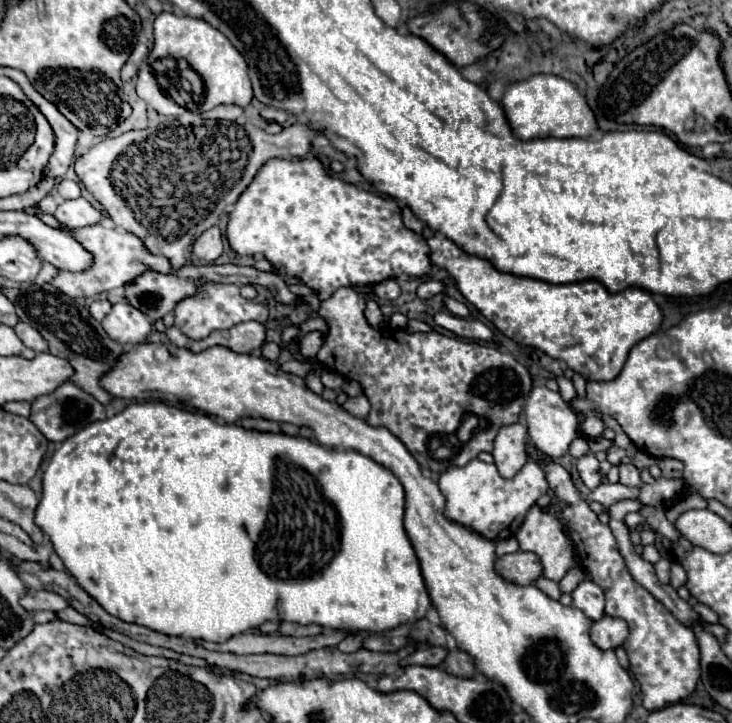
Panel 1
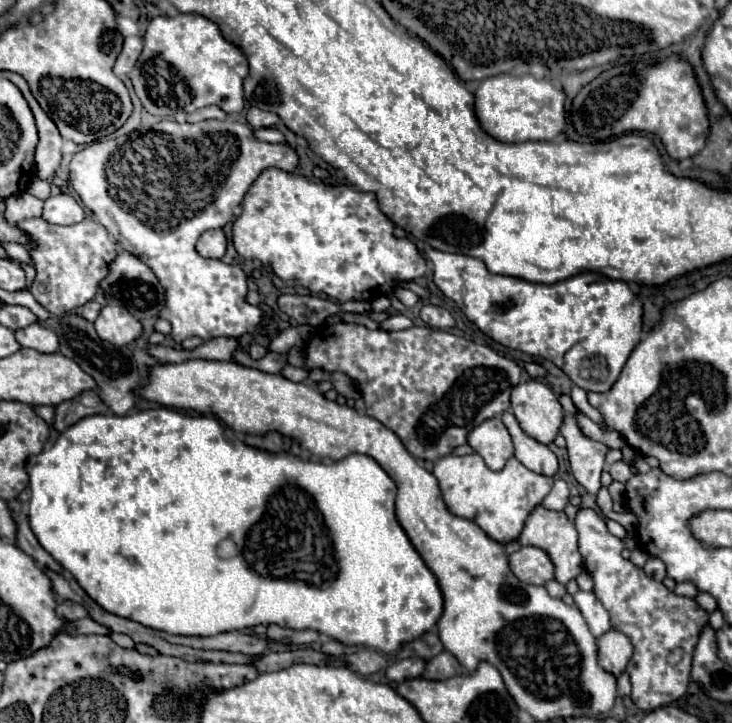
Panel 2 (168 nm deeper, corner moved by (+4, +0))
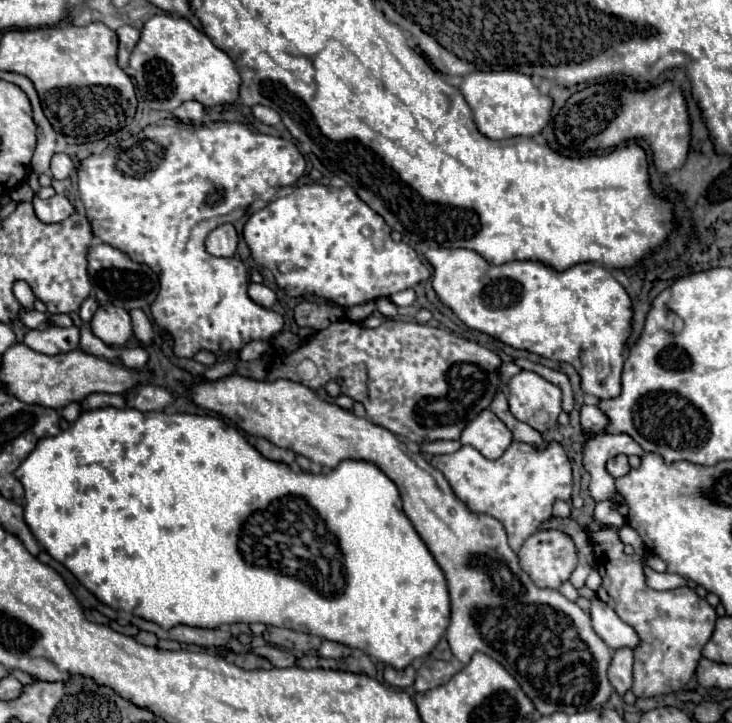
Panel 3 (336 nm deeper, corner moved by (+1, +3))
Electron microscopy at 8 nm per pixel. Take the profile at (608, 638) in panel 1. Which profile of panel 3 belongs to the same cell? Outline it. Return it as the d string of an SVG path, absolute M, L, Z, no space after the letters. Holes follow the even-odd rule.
M617 648L613 652L613 660L609 664L609 682L623 696L633 684L633 650Z

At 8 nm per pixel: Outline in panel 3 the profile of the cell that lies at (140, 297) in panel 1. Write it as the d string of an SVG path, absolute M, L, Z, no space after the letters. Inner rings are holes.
M95 242L89 248L87 258L89 258L89 278L91 278L91 286L97 298L103 298L103 294L107 294L107 300L115 306L119 306L121 302L125 310L139 308L147 316L151 316L149 308L159 294L159 276L147 264L139 264L131 260L125 252L103 242Z

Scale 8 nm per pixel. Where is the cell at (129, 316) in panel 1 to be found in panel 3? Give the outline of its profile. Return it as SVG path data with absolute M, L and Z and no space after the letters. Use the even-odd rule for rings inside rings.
M113 304L99 306L99 310L91 320L91 330L109 346L123 346L133 336L129 312Z

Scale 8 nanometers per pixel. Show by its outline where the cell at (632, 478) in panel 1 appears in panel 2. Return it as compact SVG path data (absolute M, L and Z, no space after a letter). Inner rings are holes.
M618 461L618 463L608 465L608 473L612 475L614 481L620 481L620 483L626 483L632 477L632 471L630 471L628 463L624 463L624 461Z

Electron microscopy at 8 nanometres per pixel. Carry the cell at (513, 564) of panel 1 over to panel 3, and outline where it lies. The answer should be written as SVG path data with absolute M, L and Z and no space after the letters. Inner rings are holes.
M539 530L517 552L521 568L539 588L559 588L577 566L573 540L559 530Z

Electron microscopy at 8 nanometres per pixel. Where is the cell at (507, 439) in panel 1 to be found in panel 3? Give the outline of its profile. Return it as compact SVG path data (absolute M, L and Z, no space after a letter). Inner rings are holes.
M491 410L481 412L481 416L471 420L461 434L461 444L473 446L489 460L501 458L511 442L511 430Z

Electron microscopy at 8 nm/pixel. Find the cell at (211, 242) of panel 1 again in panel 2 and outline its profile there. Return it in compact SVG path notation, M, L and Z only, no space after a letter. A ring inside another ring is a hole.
M210 229L206 233L200 235L198 243L196 243L196 251L202 257L210 257L210 259L222 259L226 253L226 235L222 229Z

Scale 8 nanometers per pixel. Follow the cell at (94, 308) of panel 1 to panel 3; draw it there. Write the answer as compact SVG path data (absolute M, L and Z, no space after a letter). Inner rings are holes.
M87 298L87 300L83 302L79 314L81 314L81 320L83 320L85 324L89 324L89 320L93 318L93 314L95 314L95 310L97 310L97 306L99 306L99 304L97 304L95 298Z

